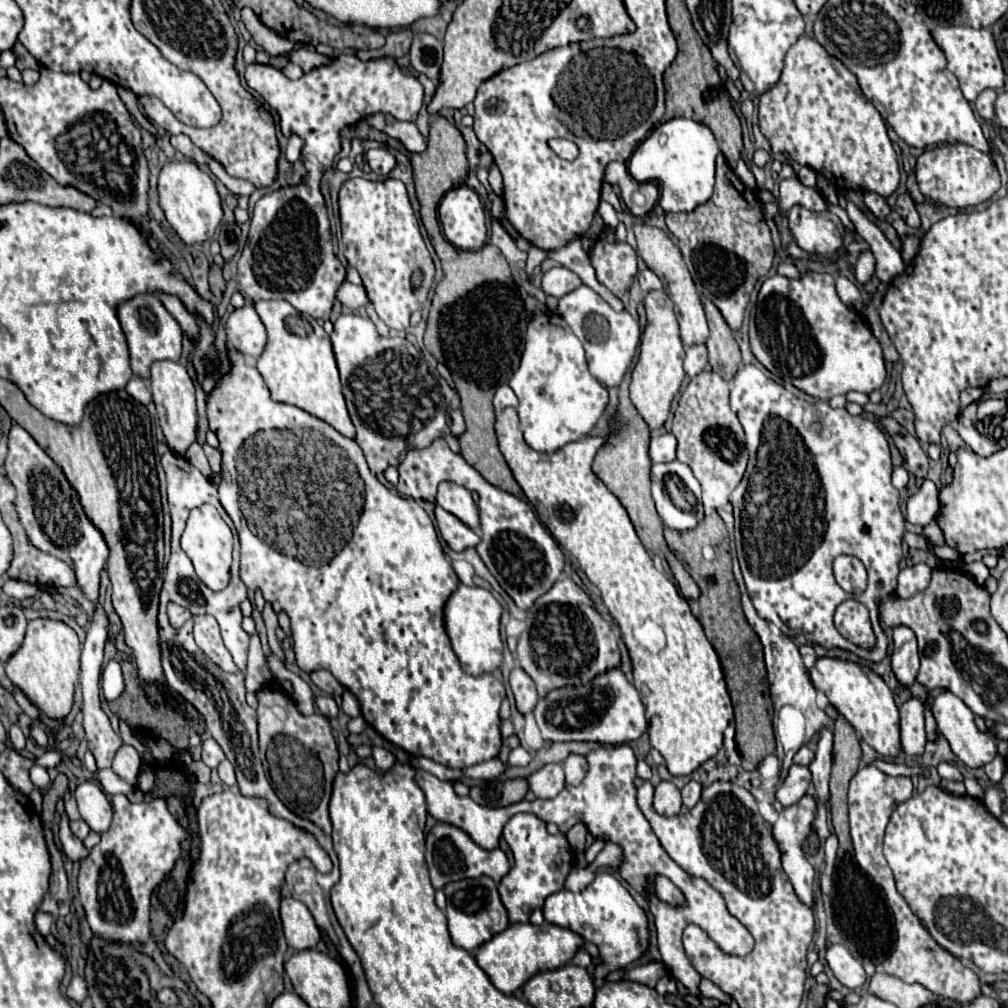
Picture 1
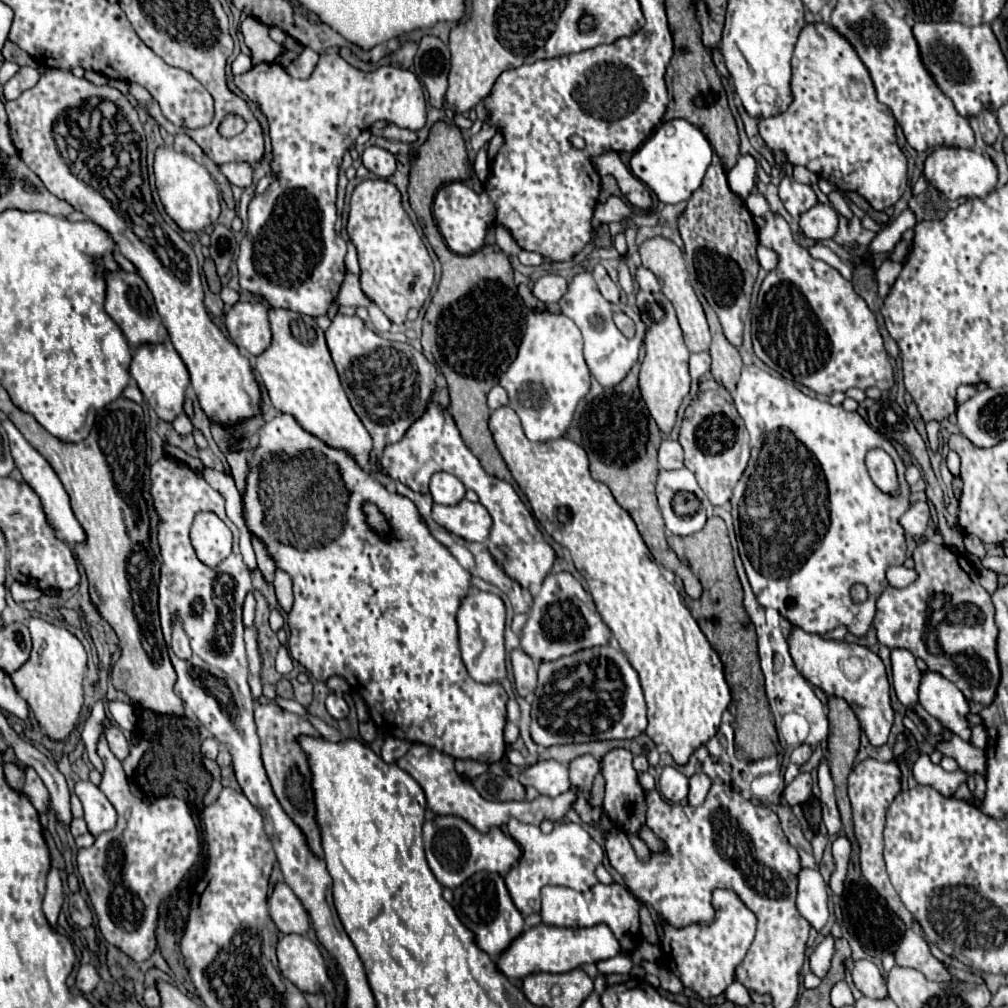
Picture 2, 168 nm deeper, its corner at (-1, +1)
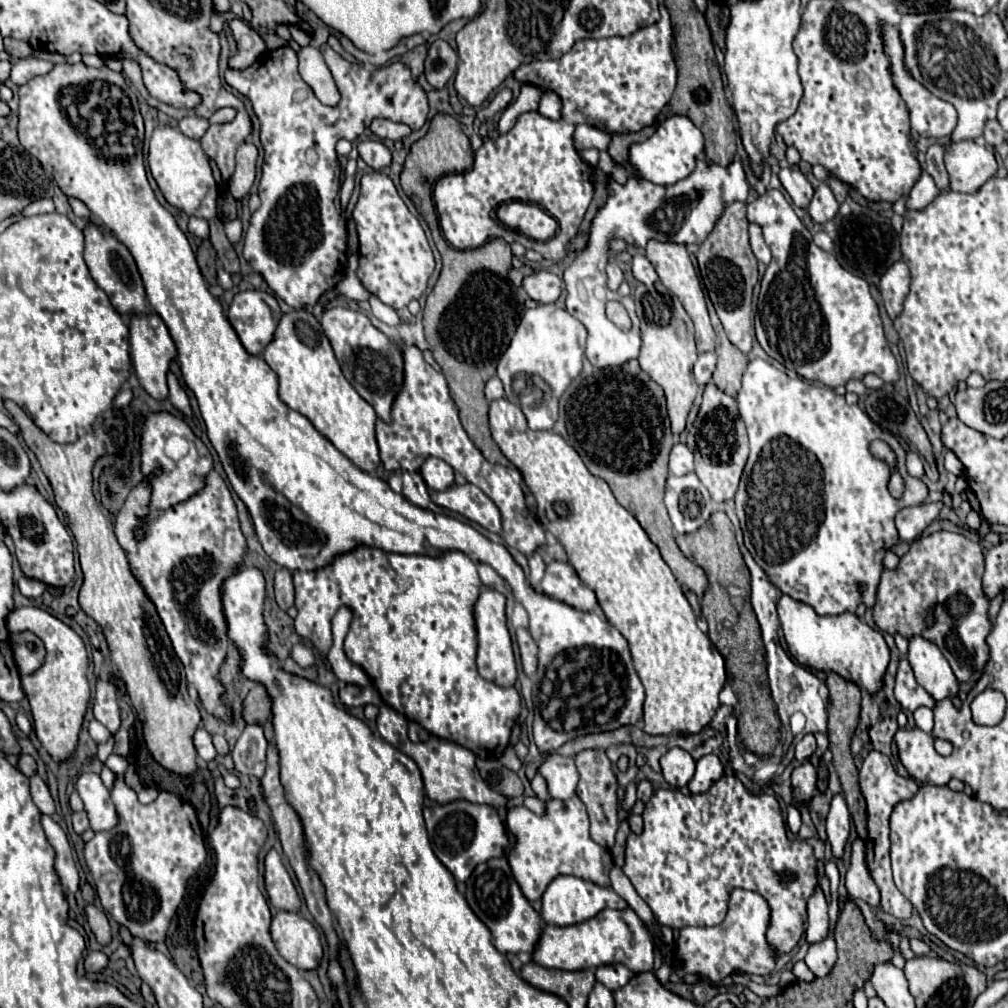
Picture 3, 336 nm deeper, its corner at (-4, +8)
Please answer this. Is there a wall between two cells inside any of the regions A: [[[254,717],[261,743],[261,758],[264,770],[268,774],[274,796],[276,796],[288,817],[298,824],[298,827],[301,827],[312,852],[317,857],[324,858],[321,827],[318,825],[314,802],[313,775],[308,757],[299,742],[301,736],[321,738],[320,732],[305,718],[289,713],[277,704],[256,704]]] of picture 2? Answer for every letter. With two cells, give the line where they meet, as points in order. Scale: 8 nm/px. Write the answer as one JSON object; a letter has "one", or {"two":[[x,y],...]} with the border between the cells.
{"A":"one"}

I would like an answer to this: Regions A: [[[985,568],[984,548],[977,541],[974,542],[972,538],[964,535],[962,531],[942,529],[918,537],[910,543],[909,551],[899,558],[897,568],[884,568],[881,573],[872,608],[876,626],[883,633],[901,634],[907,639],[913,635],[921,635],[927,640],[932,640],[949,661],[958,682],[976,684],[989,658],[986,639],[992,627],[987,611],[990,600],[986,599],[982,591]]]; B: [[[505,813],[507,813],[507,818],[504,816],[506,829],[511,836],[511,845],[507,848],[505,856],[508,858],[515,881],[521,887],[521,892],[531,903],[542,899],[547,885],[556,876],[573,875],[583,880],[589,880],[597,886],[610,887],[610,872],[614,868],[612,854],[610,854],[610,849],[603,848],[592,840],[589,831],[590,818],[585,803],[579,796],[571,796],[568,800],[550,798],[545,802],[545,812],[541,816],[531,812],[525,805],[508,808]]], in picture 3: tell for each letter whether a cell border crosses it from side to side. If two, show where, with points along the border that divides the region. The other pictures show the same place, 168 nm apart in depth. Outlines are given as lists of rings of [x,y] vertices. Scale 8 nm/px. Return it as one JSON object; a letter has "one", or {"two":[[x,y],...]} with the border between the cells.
{"A":"one","B":"one"}

